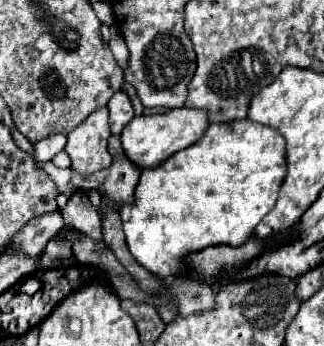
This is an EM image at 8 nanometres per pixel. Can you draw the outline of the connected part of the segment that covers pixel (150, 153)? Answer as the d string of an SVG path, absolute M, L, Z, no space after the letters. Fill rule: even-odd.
M182 107L182 109L170 109L160 115L134 117L124 127L120 139L122 139L124 153L132 163L136 163L140 167L152 167L152 165L160 165L164 159L168 159L176 151L196 143L204 135L208 125L210 125L210 121L208 121L208 113L204 113L204 109Z

